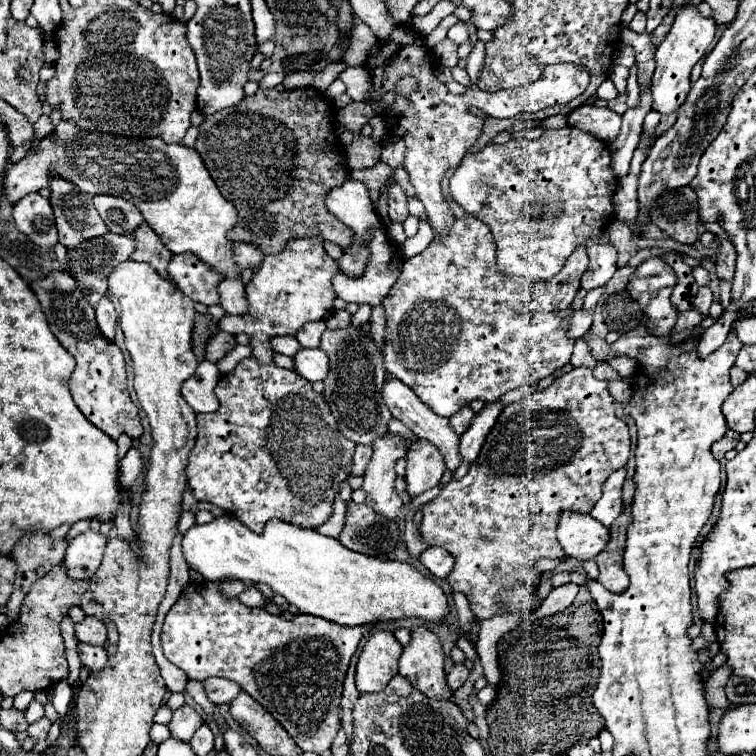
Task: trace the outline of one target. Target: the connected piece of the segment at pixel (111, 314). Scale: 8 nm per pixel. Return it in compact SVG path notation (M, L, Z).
M103 298L97 306L97 328L99 328L99 334L105 336L107 342L113 342L115 338L115 326L117 326L117 314L115 314L115 308L111 304L109 298Z

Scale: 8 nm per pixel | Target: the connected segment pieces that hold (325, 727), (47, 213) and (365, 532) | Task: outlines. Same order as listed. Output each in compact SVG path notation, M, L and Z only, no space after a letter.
M193 582L185 586L179 600L165 616L161 630L161 646L169 662L179 666L191 680L205 680L209 676L229 678L245 692L249 692L273 718L287 730L293 742L315 754L325 754L339 730L339 700L343 692L343 680L349 668L349 660L355 654L359 640L373 626L343 628L335 622L297 614L293 620L273 616L267 610L257 610L241 604L237 598L225 598L221 594L221 582Z
M33 192L21 198L13 208L15 226L27 234L39 246L57 244L57 228L53 218L53 208L47 198Z
M347 502L345 526L337 538L349 550L367 554L367 556L387 556L393 552L399 542L399 522L379 516L367 504Z

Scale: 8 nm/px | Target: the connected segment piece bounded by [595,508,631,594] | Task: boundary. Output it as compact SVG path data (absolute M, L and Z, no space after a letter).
M625 508L619 518L615 520L615 524L611 524L611 540L607 544L607 548L595 558L595 562L599 564L599 578L597 582L601 582L609 592L615 594L623 594L625 588L629 586L629 576L623 570L623 550L625 550L625 532L631 524L631 508Z

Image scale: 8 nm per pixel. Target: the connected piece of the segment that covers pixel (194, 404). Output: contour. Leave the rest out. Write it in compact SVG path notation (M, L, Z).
M203 360L195 374L191 378L187 378L183 382L183 398L185 402L197 412L197 414L207 414L207 412L215 412L219 408L217 396L215 396L215 386L219 382L219 370L217 364Z

